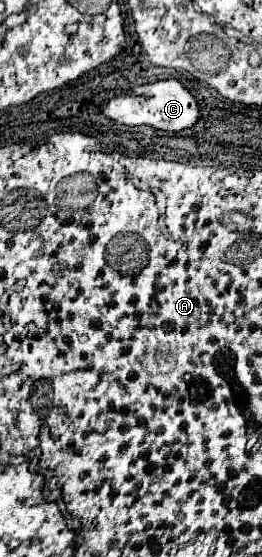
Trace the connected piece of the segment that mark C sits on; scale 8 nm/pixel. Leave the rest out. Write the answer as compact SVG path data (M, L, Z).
M176 79L140 85L132 93L120 95L108 101L106 105L102 105L102 113L122 125L150 125L154 129L168 131L168 133L180 133L184 129L192 129L202 117L200 105L196 103L194 95Z

